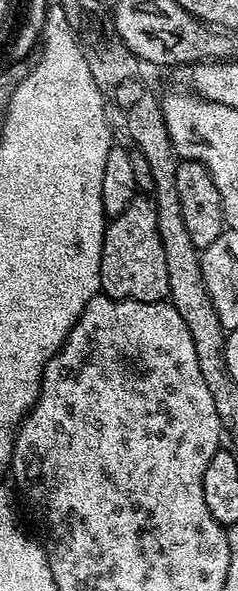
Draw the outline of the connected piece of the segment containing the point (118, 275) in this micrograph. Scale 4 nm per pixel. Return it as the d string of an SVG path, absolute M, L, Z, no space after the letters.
M135 198L123 213L108 220L101 246L101 291L113 299L127 301L159 303L170 298L167 260L152 198Z

